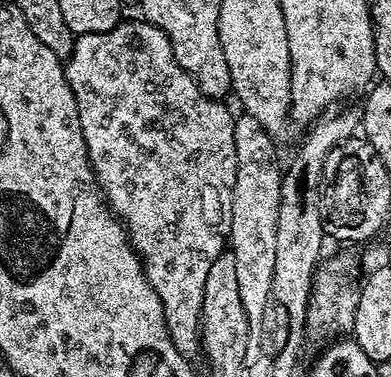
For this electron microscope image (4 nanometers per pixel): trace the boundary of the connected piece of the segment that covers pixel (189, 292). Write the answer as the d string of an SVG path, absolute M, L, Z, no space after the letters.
M138 20L139 22L120 21L118 26L107 32L93 32L92 34L80 34L75 39L75 47L71 54L65 59L67 79L73 88L73 96L77 100L77 112L81 116L81 132L85 136L85 144L89 152L91 167L95 173L95 181L99 183L99 189L103 191L103 197L111 208L111 213L123 223L123 229L127 231L127 241L139 255L143 263L143 275L149 280L153 292L163 305L163 315L169 336L177 348L185 356L199 354L201 350L201 335L199 332L199 321L201 320L201 308L205 300L205 280L209 277L209 268L213 260L224 253L231 236L231 221L233 220L233 180L237 180L237 147L233 145L233 128L235 127L236 115L223 100L211 98L177 64L173 56L173 48L169 44L169 36L161 32L151 22Z

